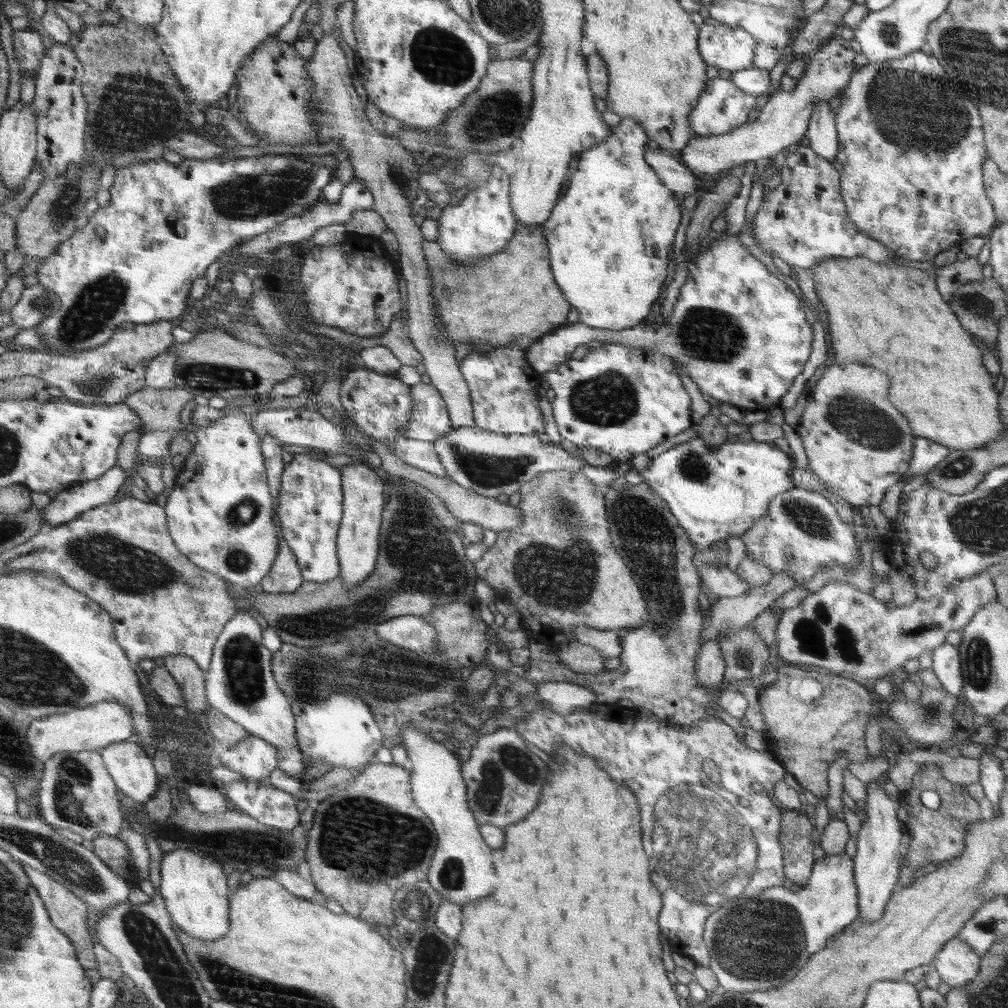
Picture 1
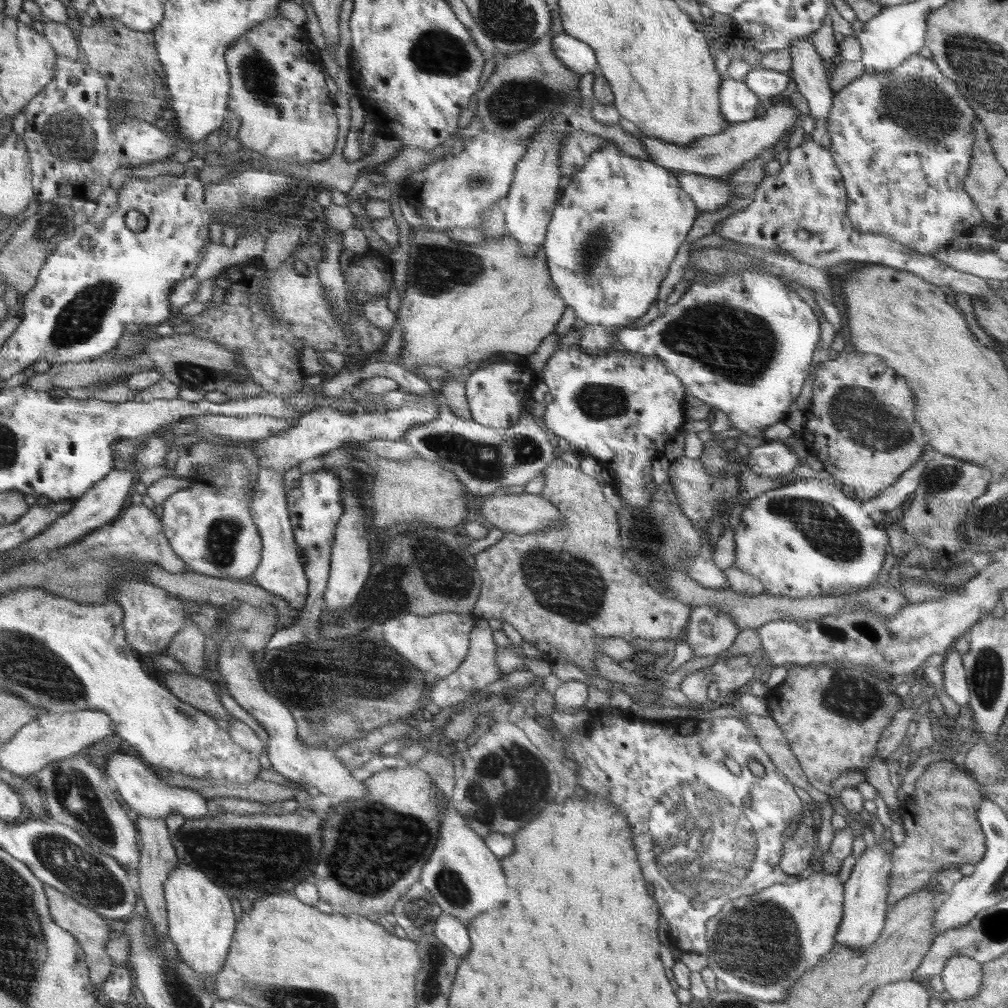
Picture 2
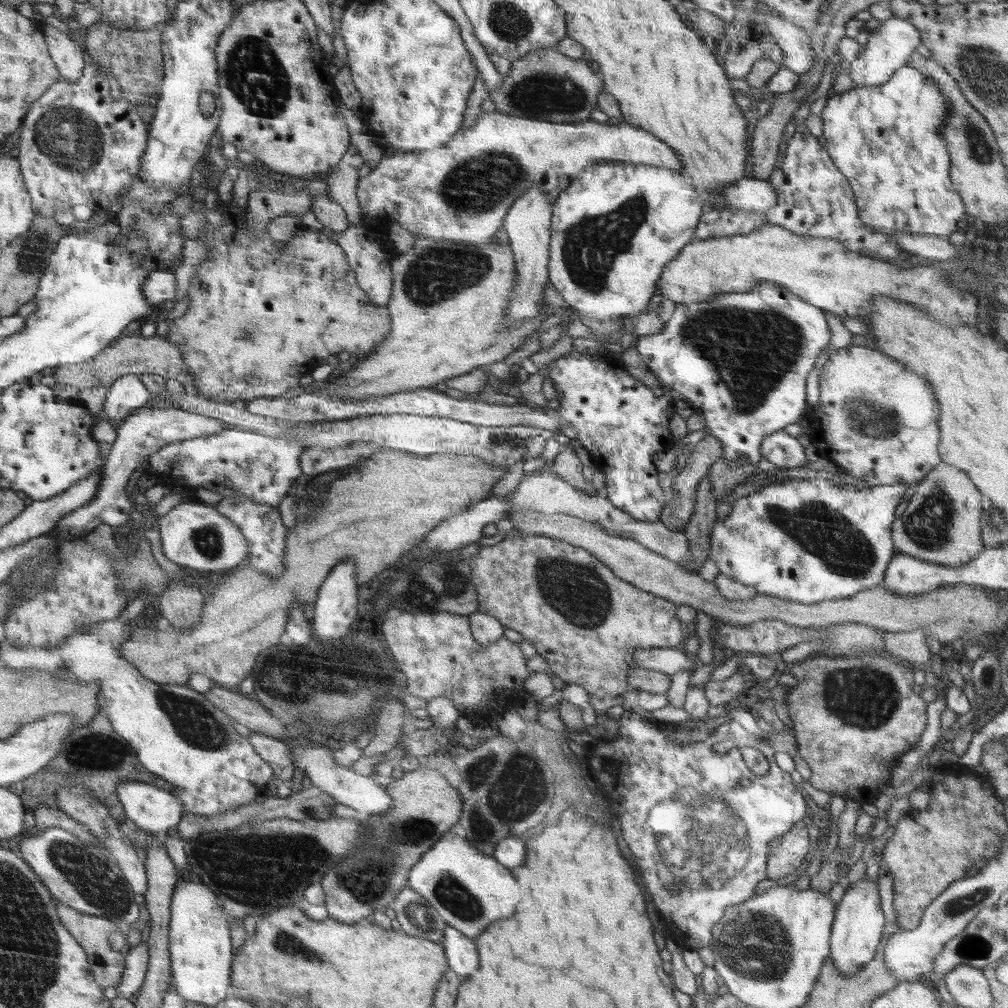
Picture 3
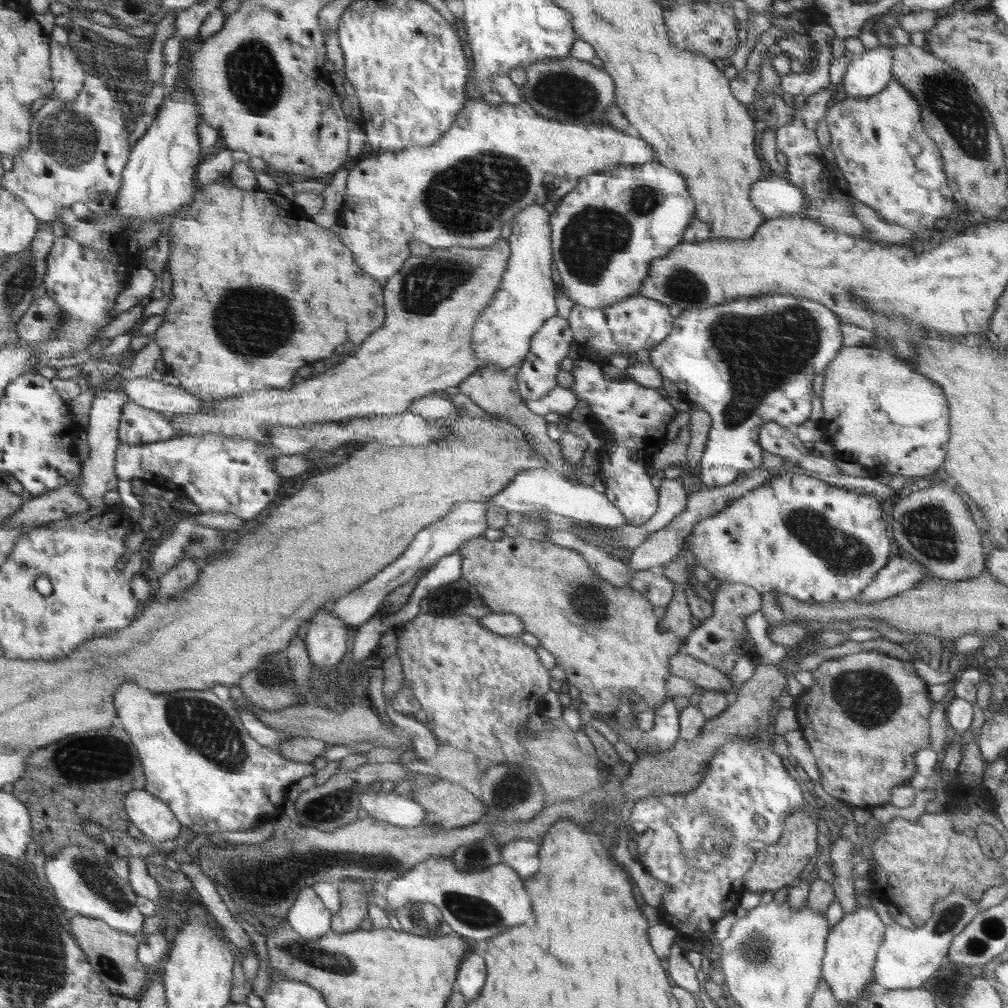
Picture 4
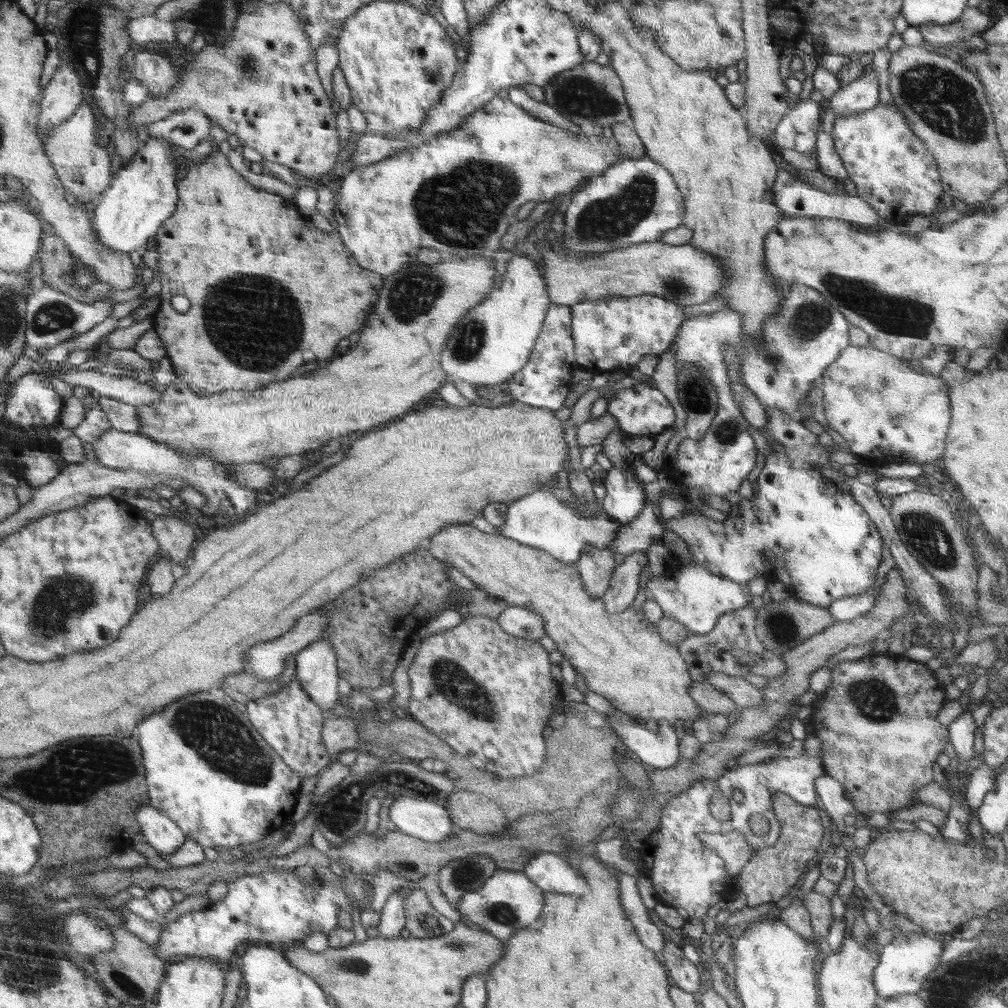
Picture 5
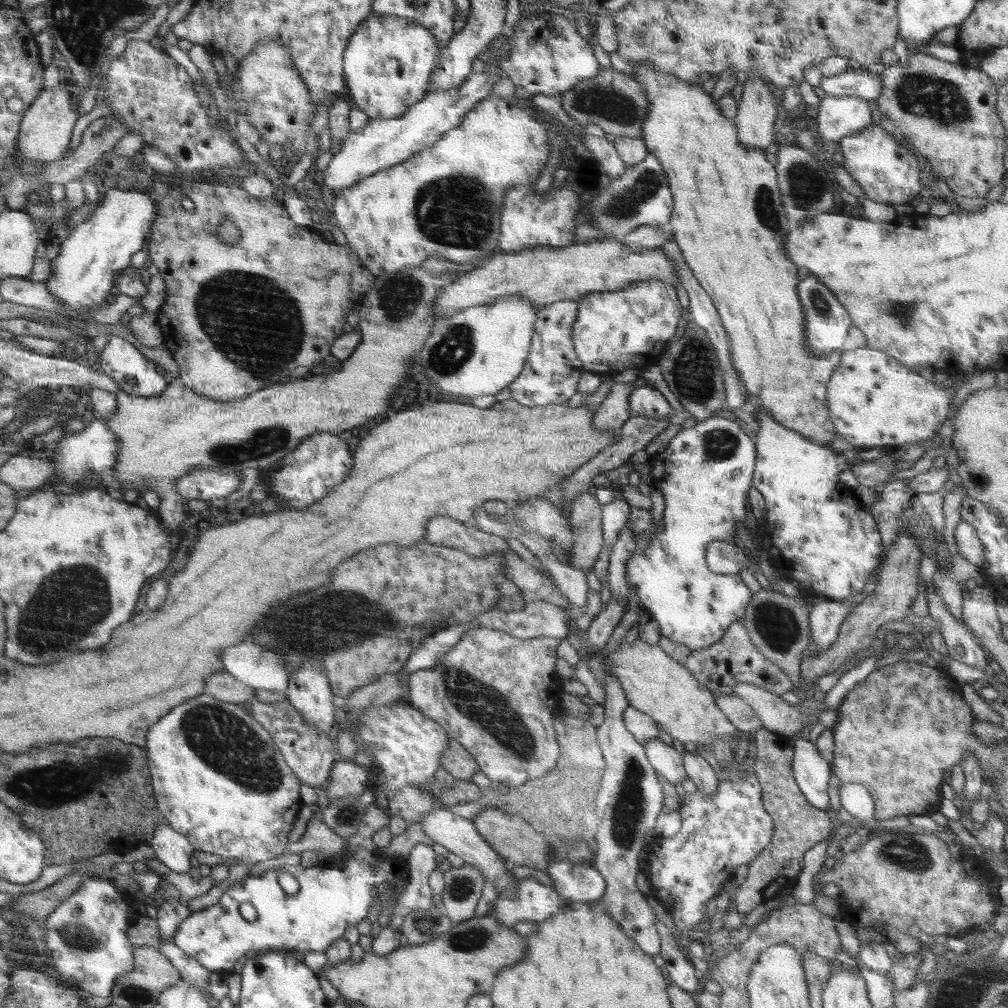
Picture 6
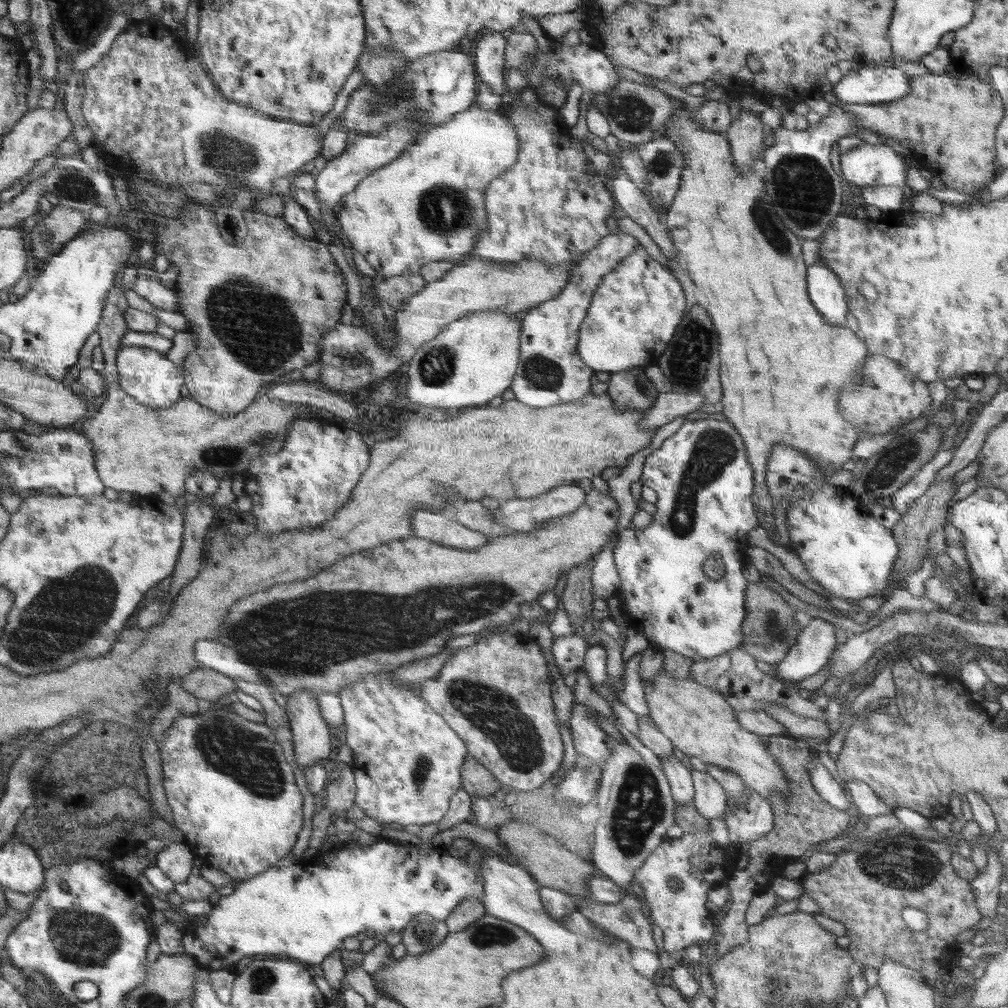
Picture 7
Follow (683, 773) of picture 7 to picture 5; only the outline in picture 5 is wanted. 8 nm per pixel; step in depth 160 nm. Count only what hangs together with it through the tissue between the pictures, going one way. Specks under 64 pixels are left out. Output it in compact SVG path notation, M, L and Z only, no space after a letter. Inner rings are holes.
M621 711L606 716L609 732L615 732L632 755L648 768L670 768L680 758L679 739L674 727L666 719L658 719L658 732L645 728L644 724L629 721Z

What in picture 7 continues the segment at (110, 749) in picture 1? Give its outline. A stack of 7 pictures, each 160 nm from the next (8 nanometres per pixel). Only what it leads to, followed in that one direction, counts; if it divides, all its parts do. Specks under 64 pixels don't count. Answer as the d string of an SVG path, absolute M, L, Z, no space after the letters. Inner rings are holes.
M169 843L159 854L156 864L167 872L173 882L184 882L196 865L196 856L186 844Z

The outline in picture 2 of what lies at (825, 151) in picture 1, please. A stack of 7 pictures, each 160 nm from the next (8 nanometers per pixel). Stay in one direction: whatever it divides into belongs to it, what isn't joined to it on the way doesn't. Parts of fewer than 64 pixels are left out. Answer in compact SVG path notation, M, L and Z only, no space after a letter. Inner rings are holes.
M809 36L801 37L799 40L793 40L786 51L791 56L790 71L793 73L793 82L796 83L797 91L808 101L808 108L810 108L807 118L811 134L810 138L820 146L828 149L831 145L831 134L828 134L827 118L833 105L834 92L826 77L824 65L820 61L820 55L816 52Z

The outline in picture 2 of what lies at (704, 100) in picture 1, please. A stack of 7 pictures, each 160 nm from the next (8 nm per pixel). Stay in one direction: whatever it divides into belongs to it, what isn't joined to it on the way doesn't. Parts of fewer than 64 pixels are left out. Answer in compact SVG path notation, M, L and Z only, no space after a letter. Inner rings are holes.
M725 76L719 88L721 115L731 123L748 122L756 116L759 96L756 96L743 80Z

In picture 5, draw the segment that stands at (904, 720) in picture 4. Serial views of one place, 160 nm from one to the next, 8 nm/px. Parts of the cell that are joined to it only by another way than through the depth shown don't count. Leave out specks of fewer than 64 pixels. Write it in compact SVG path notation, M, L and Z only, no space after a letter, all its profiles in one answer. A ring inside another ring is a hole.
M868 655L853 662L844 662L843 664L833 662L829 667L832 684L826 689L820 705L816 702L811 704L813 706L812 718L805 722L805 726L810 726L813 736L816 736L821 742L820 757L824 770L826 770L826 775L842 783L845 789L845 796L852 801L856 812L861 812L866 817L872 815L874 812L896 812L900 809L914 806L913 798L916 792L920 788L924 788L924 786L934 782L932 763L936 761L938 754L943 751L946 739L949 738L948 726L943 726L937 721L938 712L947 702L946 696L944 696L945 686L938 683L930 665L914 662L905 656L897 659L888 658L888 656Z

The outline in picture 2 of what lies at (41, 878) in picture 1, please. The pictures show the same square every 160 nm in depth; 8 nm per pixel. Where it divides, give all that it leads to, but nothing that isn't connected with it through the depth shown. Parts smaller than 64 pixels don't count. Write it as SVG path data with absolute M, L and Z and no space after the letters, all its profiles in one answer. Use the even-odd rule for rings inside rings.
M46 886L48 902L51 907L52 919L55 923L67 930L80 943L83 948L87 965L91 969L93 983L102 984L110 976L114 969L112 959L106 953L107 942L110 941L110 928L104 924L104 920L98 916L98 912L92 912L90 907L81 905L67 894L56 890L53 886Z

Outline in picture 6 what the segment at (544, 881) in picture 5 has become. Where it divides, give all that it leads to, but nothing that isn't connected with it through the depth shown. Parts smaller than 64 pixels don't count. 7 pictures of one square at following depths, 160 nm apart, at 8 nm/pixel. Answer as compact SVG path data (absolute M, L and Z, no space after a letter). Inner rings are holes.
M562 860L547 866L554 890L569 903L598 901L606 890L605 878L595 868Z

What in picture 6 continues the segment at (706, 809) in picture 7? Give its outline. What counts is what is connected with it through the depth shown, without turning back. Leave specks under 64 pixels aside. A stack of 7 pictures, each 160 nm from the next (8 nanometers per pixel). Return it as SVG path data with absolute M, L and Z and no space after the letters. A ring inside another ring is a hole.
M685 750L682 755L686 775L694 782L695 790L707 795L715 793L722 780L711 767L711 764L697 752Z

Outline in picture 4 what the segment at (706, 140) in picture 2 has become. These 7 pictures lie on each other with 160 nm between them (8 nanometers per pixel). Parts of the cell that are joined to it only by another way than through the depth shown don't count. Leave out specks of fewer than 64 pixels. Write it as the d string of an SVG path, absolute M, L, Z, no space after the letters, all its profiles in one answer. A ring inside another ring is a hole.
M483 99L472 100L467 102L467 106L458 113L456 121L446 133L440 137L438 142L430 146L410 146L400 151L386 151L380 153L376 158L363 159L357 161L358 164L352 167L348 172L346 182L346 199L344 200L344 211L339 213L338 222L340 232L339 240L346 246L354 256L355 263L360 266L362 271L372 275L372 277L383 287L386 286L388 280L394 277L403 266L403 262L410 257L410 242L412 240L425 242L434 249L435 248L452 248L462 247L467 249L481 249L492 246L498 242L500 238L500 230L502 226L514 218L520 210L526 208L526 204L544 205L546 202L556 203L561 201L569 193L579 185L580 180L589 175L602 171L612 171L619 165L644 165L646 163L655 162L655 150L640 136L635 137L630 133L618 130L616 127L606 126L601 123L592 122L584 124L578 122L560 122L556 119L546 118L533 114L521 105L512 103L501 103L498 106L490 106Z

